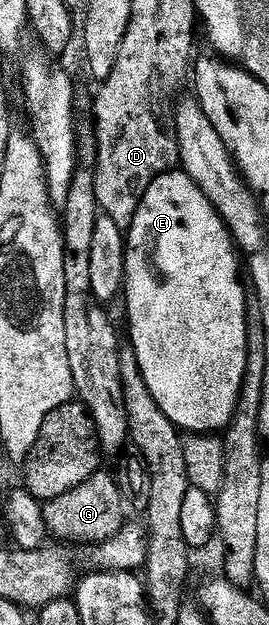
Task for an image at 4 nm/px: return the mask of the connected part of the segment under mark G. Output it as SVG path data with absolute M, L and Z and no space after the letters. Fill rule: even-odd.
M101 471L90 479L86 479L86 483L78 483L78 487L74 487L74 491L66 491L66 495L58 495L58 499L47 502L44 505L44 523L53 538L62 537L76 541L99 543L118 535L118 531L126 524L124 511L126 512L126 504L122 491L119 489L117 478L111 472L108 474L107 471Z

